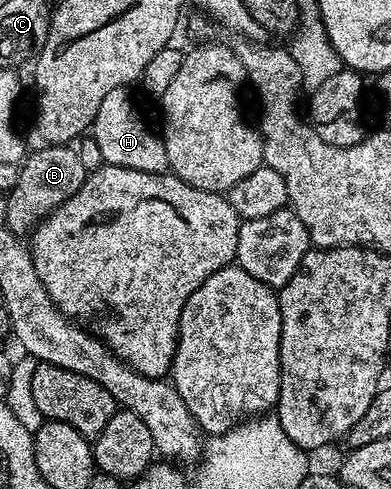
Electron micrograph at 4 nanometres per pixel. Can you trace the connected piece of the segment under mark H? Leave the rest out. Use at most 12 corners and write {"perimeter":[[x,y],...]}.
{"perimeter":[[127,87],[110,90],[90,136],[104,164],[167,173],[163,135]]}

